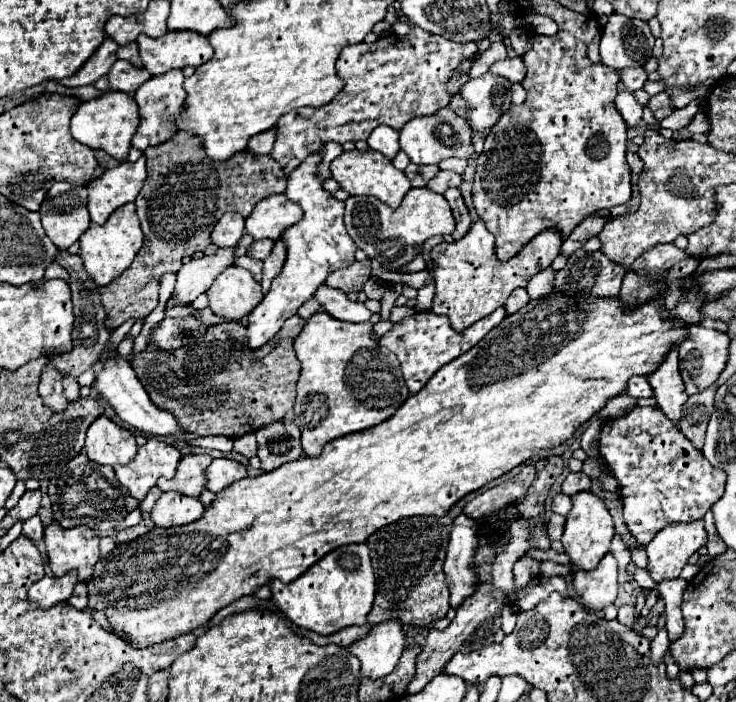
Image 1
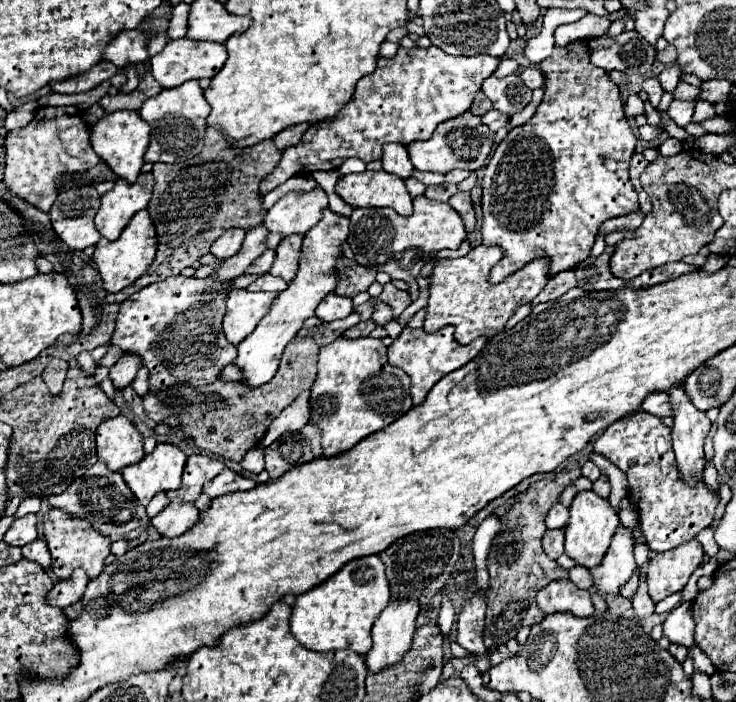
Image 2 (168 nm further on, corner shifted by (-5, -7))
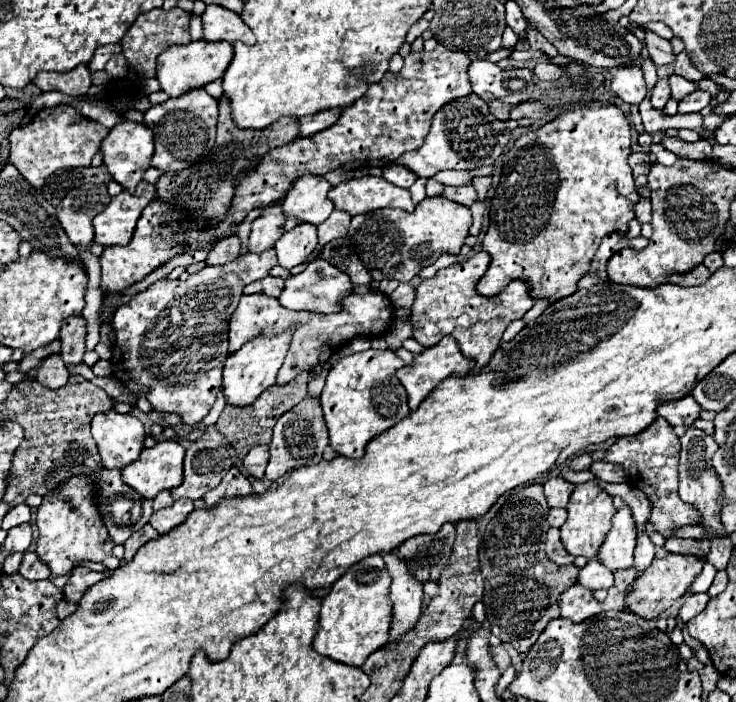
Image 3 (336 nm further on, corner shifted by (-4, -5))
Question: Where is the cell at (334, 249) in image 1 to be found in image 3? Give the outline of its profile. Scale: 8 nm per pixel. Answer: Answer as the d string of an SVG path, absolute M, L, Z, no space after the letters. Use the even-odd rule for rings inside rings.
M284 330L282 334L272 334L272 336L258 334L256 338L252 338L252 342L246 342L236 354L230 354L224 364L224 380L222 380L226 402L234 406L248 406L258 398L260 392L276 384L276 374L284 362L290 340L292 340L292 330Z

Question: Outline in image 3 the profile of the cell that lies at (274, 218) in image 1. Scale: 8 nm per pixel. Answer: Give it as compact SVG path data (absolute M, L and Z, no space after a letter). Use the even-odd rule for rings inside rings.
M312 174L302 176L282 202L284 216L314 226L322 224L334 210L332 200L326 196L330 188L332 186L320 176L312 176Z

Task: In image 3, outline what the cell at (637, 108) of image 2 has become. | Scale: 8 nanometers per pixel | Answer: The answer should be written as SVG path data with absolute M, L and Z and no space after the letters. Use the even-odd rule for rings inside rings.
M620 68L612 78L612 92L626 104L638 106L646 98L646 84L640 68Z

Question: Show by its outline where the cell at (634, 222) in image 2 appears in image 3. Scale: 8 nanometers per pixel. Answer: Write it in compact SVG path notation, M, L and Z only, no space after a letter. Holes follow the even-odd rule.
M640 200L638 204L636 204L636 220L640 222L640 224L646 224L646 222L650 222L650 200Z

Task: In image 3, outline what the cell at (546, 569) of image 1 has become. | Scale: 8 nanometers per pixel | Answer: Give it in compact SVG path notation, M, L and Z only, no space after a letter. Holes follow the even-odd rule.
M592 558L578 574L578 584L590 588L590 590L602 590L610 588L614 584L612 572L604 570L604 566L598 562L598 558Z

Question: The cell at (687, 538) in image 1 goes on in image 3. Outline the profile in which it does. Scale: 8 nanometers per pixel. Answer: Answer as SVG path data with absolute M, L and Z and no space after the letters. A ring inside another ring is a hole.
M666 554L662 558L654 558L652 564L634 580L632 588L626 594L626 608L646 620L656 618L666 608L670 608L682 594L688 592L692 580L702 572L704 560L690 554Z

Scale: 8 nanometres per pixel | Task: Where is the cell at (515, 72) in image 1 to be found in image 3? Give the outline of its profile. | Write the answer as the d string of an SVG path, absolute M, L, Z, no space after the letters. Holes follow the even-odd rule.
M540 62L534 68L534 76L538 80L556 80L556 78L562 76L562 68L556 66L556 64L552 64L552 62Z

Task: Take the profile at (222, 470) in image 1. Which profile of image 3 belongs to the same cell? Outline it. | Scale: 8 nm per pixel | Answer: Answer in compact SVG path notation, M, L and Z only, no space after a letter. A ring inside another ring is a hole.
M232 466L232 470L228 470L228 474L220 480L220 486L216 486L216 488L208 490L208 494L204 494L204 502L206 502L206 506L214 506L222 498L248 496L248 494L252 494L250 480L244 474L240 474L238 468Z

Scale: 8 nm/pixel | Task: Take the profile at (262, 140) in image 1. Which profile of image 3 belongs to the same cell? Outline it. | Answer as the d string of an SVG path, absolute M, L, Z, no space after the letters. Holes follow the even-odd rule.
M340 108L338 110L324 110L320 114L312 114L308 118L300 118L300 134L298 136L312 136L328 126L332 126L340 116Z

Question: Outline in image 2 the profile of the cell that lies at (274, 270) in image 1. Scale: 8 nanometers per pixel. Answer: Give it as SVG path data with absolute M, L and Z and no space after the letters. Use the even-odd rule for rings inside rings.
M293 234L281 240L281 244L275 250L275 262L271 266L271 274L279 276L283 280L293 280L297 270L299 270L299 258L301 258L301 244L303 244L303 234Z

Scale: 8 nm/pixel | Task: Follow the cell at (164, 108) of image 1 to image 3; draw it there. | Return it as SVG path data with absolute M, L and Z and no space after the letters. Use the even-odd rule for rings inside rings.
M204 88L184 92L180 98L168 98L144 112L144 124L154 132L152 166L162 172L178 172L208 154L214 146L218 122L218 100Z

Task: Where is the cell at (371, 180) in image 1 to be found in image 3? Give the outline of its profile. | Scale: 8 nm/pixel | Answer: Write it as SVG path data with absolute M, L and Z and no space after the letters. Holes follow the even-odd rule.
M362 176L340 182L328 192L328 198L336 208L346 210L352 216L380 208L402 208L406 212L414 210L410 192L392 186L382 176Z

